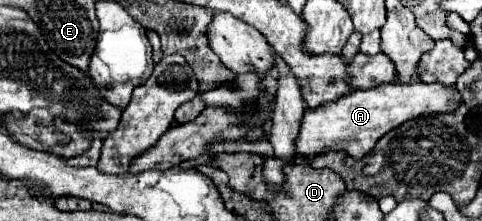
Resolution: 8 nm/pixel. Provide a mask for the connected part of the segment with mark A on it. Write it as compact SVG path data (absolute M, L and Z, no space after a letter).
M382 83L366 91L356 89L342 101L334 101L322 109L306 111L302 129L298 133L296 155L306 161L308 157L314 157L326 149L344 149L352 157L362 159L390 129L422 115L452 113L458 109L458 105L462 105L462 95L456 91L456 87L444 87L440 83Z

